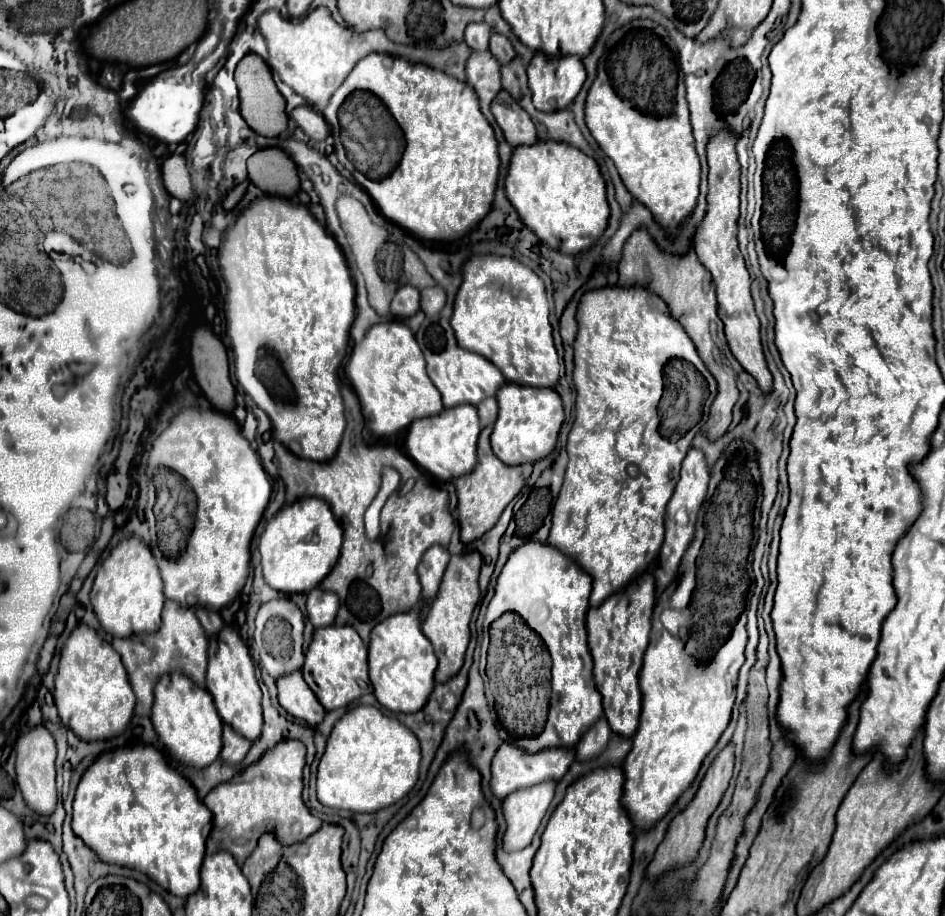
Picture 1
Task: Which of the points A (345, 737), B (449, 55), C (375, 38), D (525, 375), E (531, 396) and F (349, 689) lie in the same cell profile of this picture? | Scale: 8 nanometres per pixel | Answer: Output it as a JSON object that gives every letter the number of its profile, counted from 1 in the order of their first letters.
{"A":1,"B":2,"C":2,"D":3,"E":4,"F":5}

